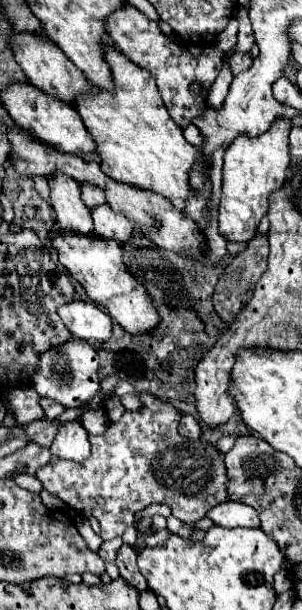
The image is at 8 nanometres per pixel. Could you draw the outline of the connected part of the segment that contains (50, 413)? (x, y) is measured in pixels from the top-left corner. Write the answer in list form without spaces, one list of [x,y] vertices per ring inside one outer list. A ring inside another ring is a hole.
[[[41,398],[41,406],[43,406],[43,410],[45,410],[45,418],[47,418],[47,420],[53,420],[55,416],[59,416],[59,414],[65,410],[59,402],[55,402],[55,400],[51,400],[51,398]]]

